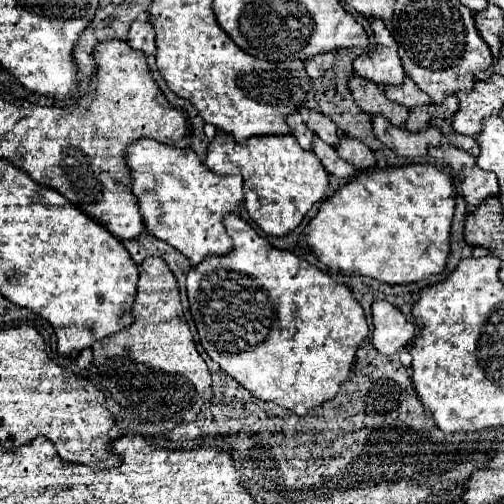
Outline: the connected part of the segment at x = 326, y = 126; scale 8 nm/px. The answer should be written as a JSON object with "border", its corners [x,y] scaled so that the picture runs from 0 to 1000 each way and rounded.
{"border":[[[615,222],[615,238],[611,238],[607,246],[611,246],[611,254],[615,254],[619,262],[627,262],[627,270],[639,274],[647,286],[667,290],[667,286],[675,282],[675,266],[671,266],[667,246],[663,246],[655,234],[647,234],[643,226],[635,226],[635,222]]]}

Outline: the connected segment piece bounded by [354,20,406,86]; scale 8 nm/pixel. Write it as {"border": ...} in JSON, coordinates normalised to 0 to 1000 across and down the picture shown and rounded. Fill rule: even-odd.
{"border":[[[734,40],[734,52],[742,60],[746,95],[730,111],[714,111],[702,119],[706,147],[754,171],[798,167],[806,151],[802,151],[798,119],[790,111],[790,91],[774,60],[762,52],[758,40]]]}

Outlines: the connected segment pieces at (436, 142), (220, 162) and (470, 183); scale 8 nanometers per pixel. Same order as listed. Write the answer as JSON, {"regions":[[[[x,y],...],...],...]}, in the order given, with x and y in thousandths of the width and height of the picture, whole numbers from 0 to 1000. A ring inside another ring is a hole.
{"regions":[[[[762,230],[738,234],[742,266],[758,286],[766,286],[778,302],[802,313],[829,313],[849,306],[849,290],[873,290],[877,266],[861,250],[845,250],[833,262],[810,262],[806,254],[778,250]]],[[[433,262],[425,282],[417,282],[417,290],[413,290],[413,313],[405,325],[425,345],[476,345],[484,353],[488,417],[492,417],[496,433],[528,464],[536,464],[544,472],[560,472],[571,460],[579,460],[599,440],[607,421],[631,397],[651,389],[651,369],[655,369],[651,341],[639,333],[639,321],[631,317],[631,310],[623,310],[623,302],[615,302],[615,298],[603,298],[591,286],[591,278],[583,278],[579,266],[571,266],[571,270],[516,270],[516,274],[492,274],[484,282],[472,282],[472,278],[464,278],[464,270],[456,270],[448,262]]],[[[929,329],[925,337],[913,337],[913,357],[917,357],[917,389],[929,409],[944,413],[952,409],[964,393],[988,385],[988,357],[980,341],[960,341],[956,333]]]]}

